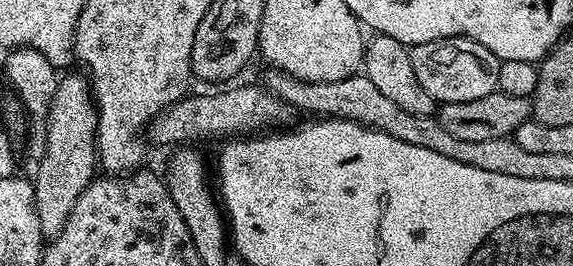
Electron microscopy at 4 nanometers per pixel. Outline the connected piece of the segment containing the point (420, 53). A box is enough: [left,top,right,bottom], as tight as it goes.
[410,35,501,104]

